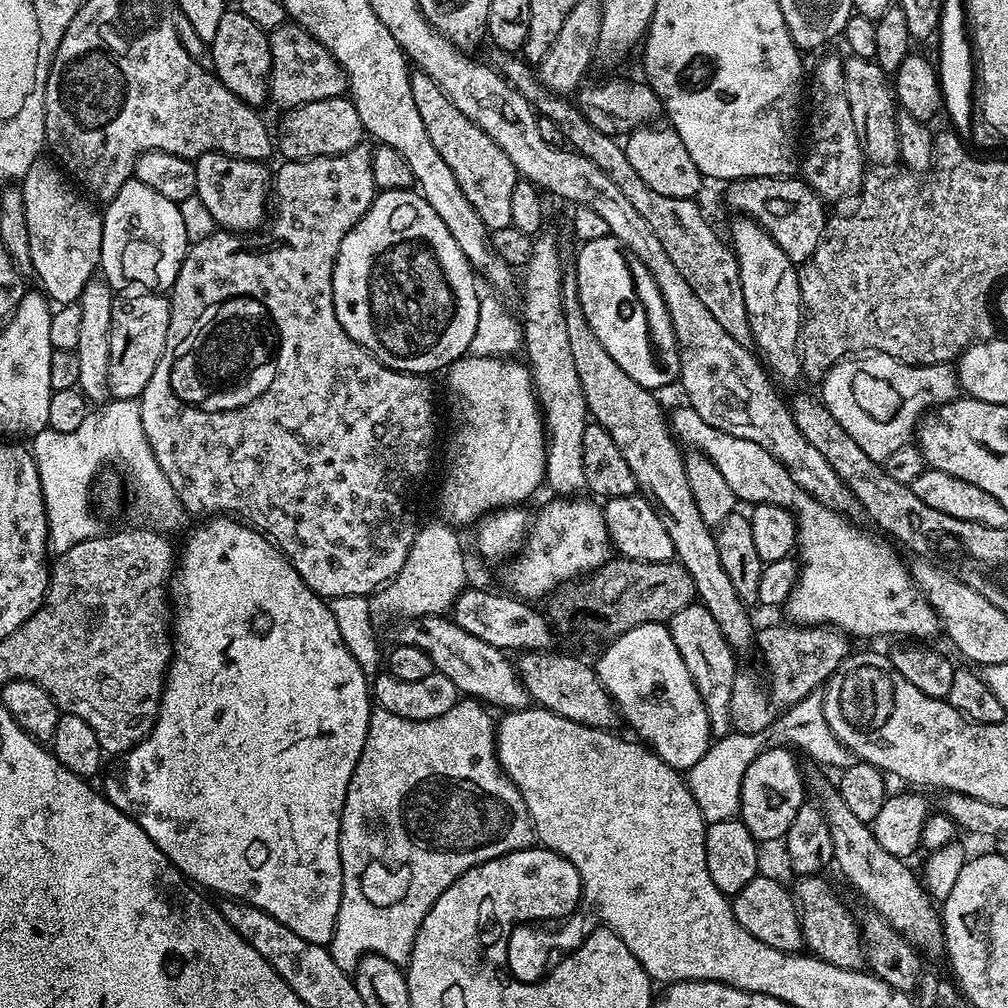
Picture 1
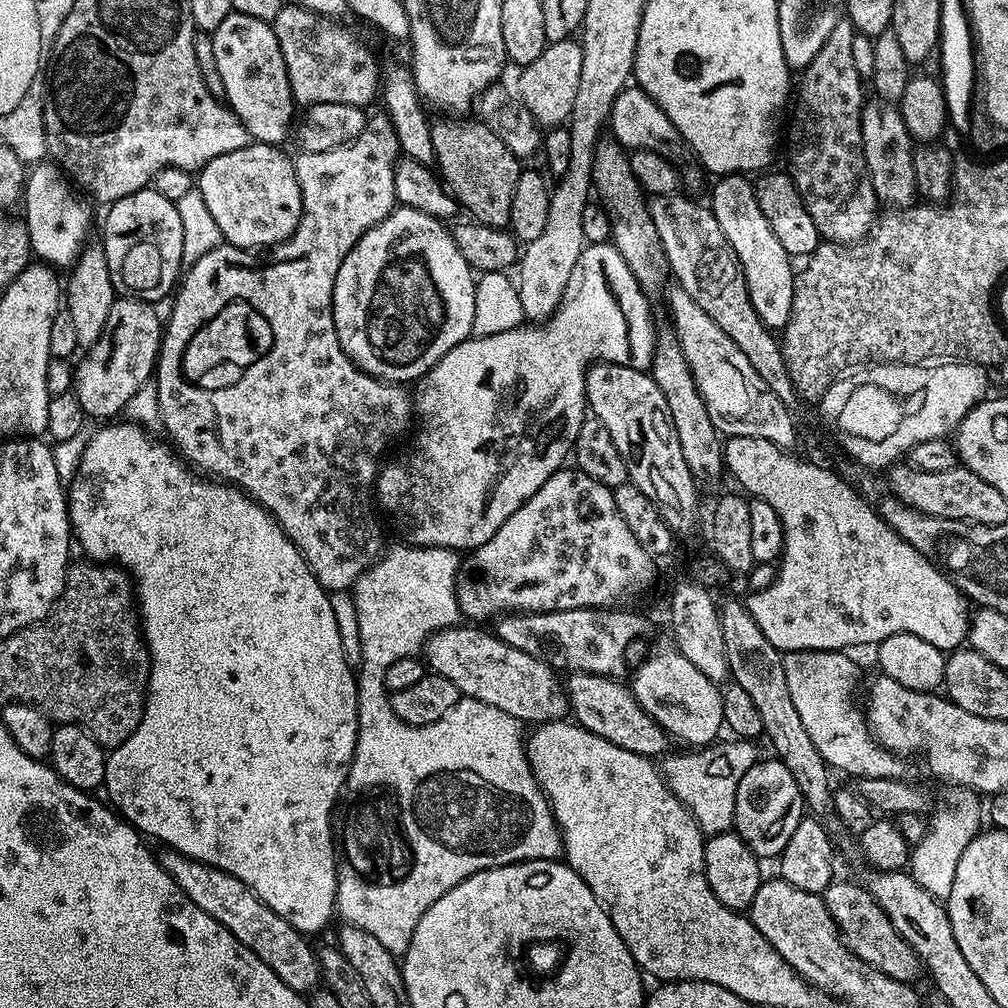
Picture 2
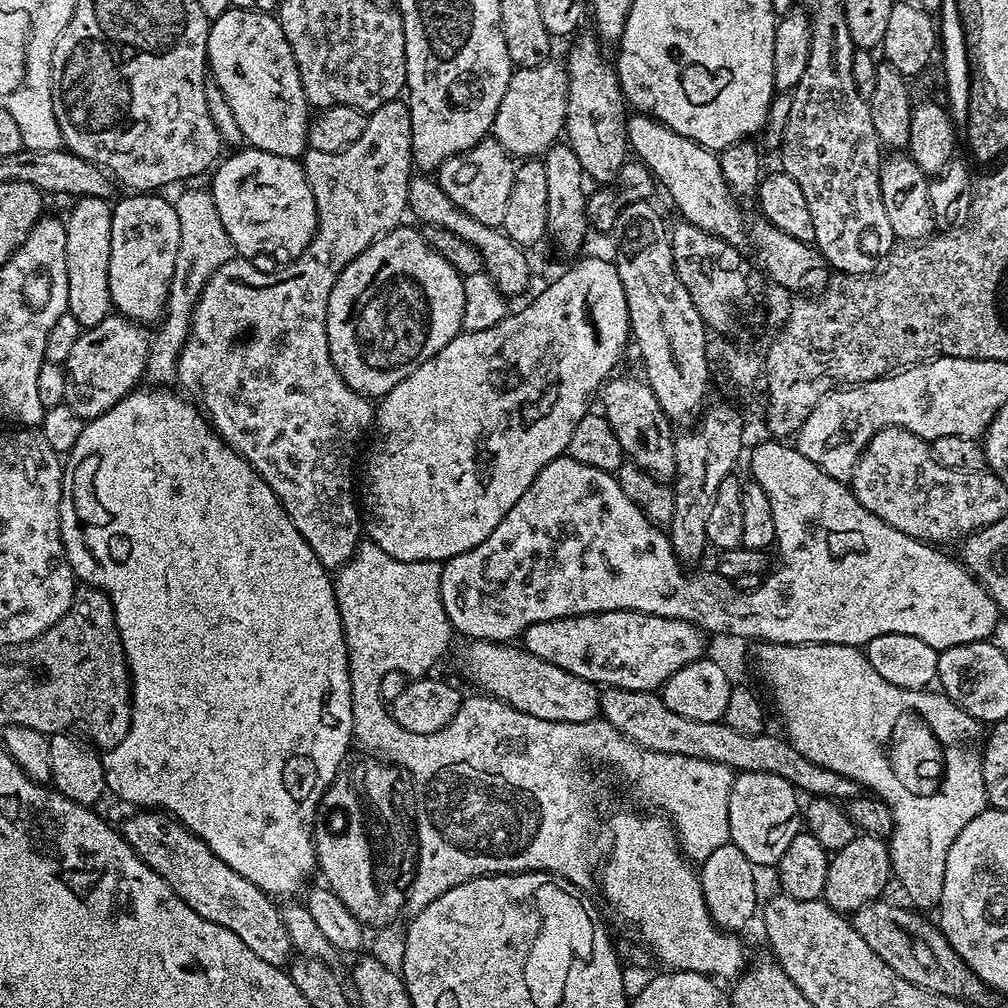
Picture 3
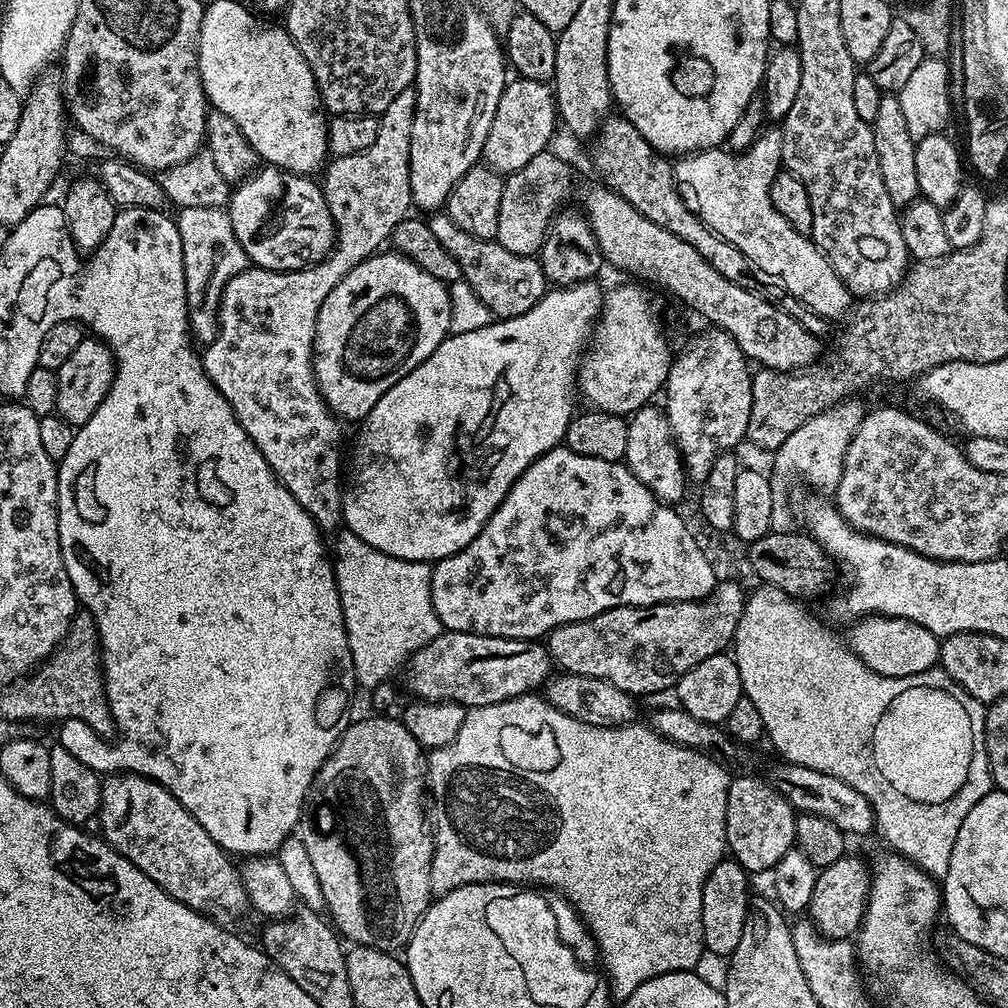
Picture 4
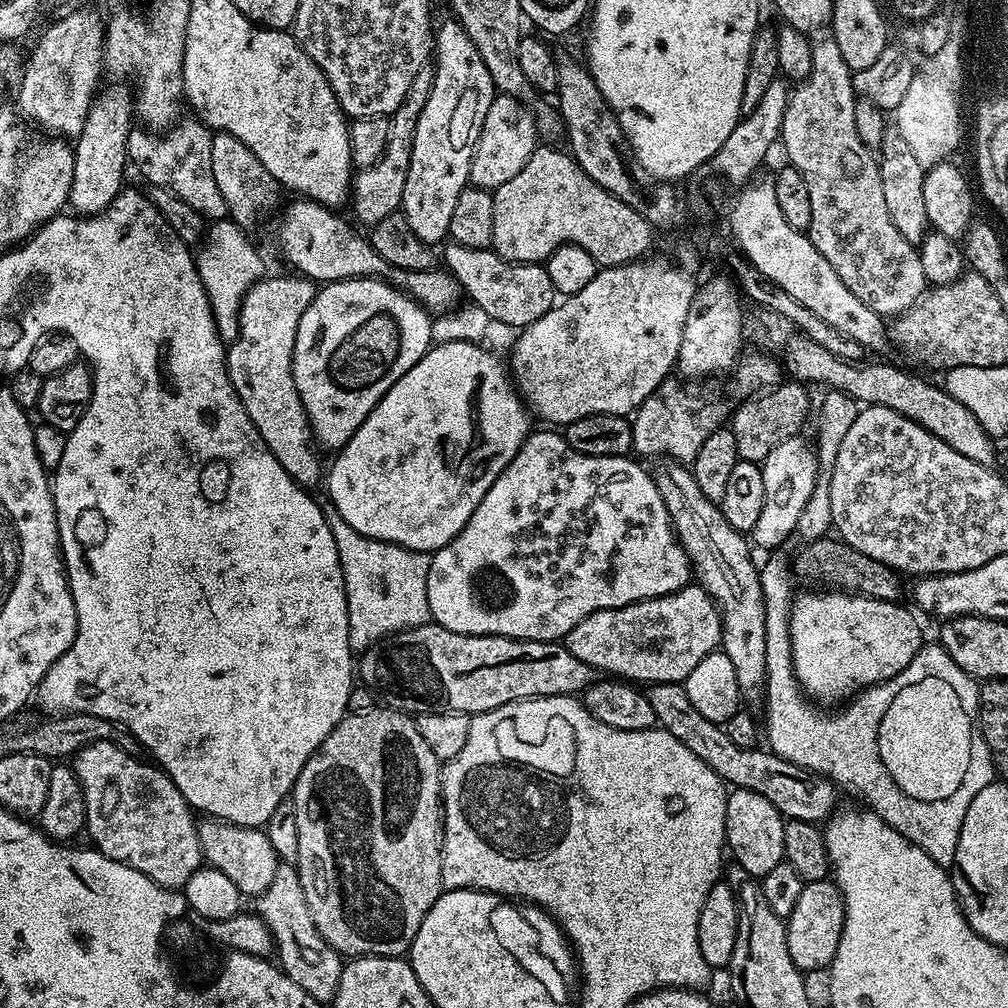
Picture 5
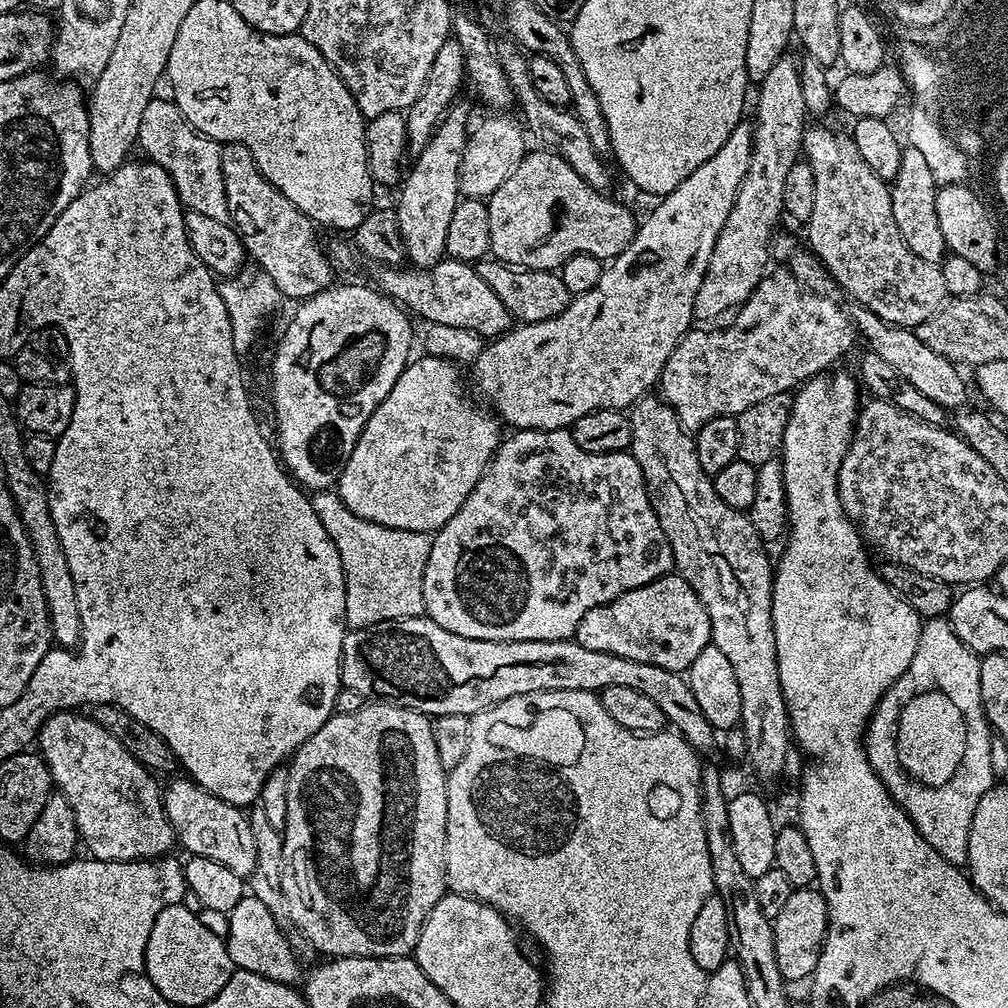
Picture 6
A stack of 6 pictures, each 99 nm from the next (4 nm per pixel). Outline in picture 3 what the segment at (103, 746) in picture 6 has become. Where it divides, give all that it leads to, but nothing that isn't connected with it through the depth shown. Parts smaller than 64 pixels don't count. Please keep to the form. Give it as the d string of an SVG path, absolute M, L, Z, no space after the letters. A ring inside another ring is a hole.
M140 810L125 822L122 835L126 843L140 855L202 918L214 922L218 926L226 926L230 934L238 934L262 962L270 962L270 966L284 968L293 959L294 949L290 942L290 934L280 917L280 908L275 904L273 897L264 892L254 882L242 878L238 870L230 870L202 838L198 838L179 820L159 810Z

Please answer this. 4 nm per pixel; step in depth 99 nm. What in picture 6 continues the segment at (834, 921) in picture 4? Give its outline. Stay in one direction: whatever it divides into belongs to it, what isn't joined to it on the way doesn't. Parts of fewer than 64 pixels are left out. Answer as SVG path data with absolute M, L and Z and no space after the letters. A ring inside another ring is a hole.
M793 887L782 910L772 920L772 929L774 930L774 958L778 960L778 970L782 978L786 982L807 981L818 966L818 958L824 949L824 939L828 933L828 907L819 887Z

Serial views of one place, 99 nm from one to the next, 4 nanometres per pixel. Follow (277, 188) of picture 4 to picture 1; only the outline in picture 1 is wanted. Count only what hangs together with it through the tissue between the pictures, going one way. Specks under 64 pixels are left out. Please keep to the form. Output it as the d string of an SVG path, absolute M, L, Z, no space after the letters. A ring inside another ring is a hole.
M207 152L195 161L195 166L198 174L196 195L200 197L202 206L210 210L221 229L237 234L251 234L265 223L270 212L270 189L274 184L267 163L239 160L236 156L223 156L220 152Z

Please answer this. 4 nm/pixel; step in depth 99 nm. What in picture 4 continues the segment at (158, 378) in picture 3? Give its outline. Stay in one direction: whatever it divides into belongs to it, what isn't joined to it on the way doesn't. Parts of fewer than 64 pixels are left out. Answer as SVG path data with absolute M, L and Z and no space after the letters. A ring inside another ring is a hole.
M189 207L179 209L175 217L182 238L182 266L186 274L188 322L193 333L211 333L218 324L220 299L226 282L249 267L246 250L238 242L232 223L224 208Z

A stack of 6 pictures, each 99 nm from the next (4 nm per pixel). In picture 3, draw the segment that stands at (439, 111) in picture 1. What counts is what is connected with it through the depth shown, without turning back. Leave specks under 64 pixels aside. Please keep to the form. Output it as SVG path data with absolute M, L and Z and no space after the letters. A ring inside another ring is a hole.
M485 138L446 161L438 170L438 179L454 206L466 210L477 222L503 229L517 167L517 161L497 140Z

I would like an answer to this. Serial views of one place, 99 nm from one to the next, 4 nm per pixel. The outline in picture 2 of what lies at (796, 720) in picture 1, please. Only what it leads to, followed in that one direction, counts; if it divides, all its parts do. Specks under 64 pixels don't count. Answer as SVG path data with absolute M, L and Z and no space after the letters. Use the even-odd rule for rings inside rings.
M847 651L838 652L795 652L784 656L787 685L794 707L798 710L798 718L802 718L802 726L806 726L806 734L810 734L810 742L822 754L829 769L845 772L851 778L900 778L905 775L901 757L895 752L888 752L880 747L868 730L866 716L856 709L852 695L856 692L856 664ZM716 742L699 750L684 750L681 756L669 755L663 761L665 764L662 764L670 790L692 811L692 817L700 823L701 832L708 836L716 836L733 827L736 819L734 798L738 782L742 782L742 774L746 774L746 770L750 770L750 766L754 766L758 759L758 753L751 748L751 743L720 743Z

